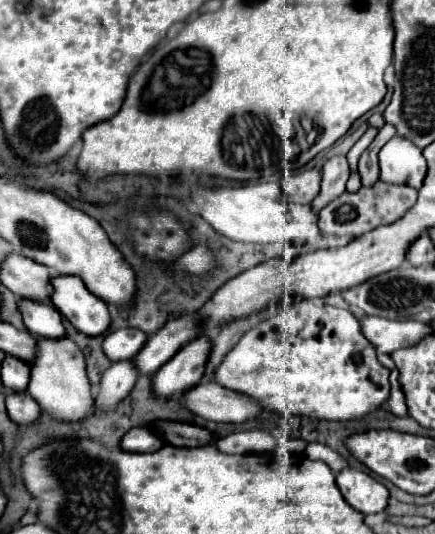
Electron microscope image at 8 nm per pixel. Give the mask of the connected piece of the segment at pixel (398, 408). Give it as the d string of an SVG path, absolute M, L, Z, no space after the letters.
M393 369L389 381L391 384L391 396L387 402L387 408L395 414L395 416L407 416L407 404L405 404L405 394L401 390L401 384L398 381L399 371Z

